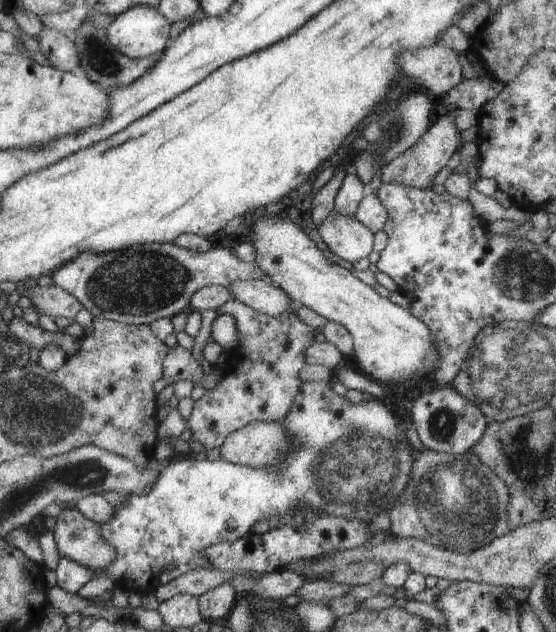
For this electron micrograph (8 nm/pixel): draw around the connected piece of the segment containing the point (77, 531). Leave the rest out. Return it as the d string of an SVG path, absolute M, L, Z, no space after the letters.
M72 506L64 507L56 517L52 532L61 555L94 571L106 569L116 557L116 549L108 545L100 533L100 524L90 521Z

